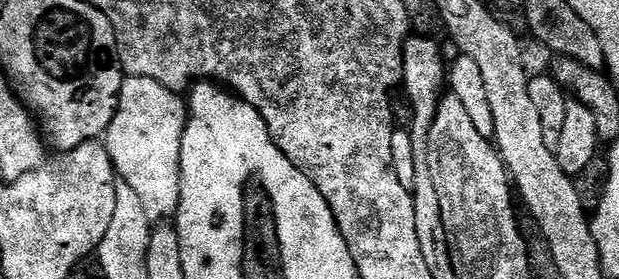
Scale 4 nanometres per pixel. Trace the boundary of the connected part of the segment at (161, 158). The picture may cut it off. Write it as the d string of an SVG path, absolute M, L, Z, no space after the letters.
M124 77L105 145L118 181L128 186L124 187L141 204L150 220L170 219L178 211L181 140L186 123L187 107L176 91L157 84L157 80Z

